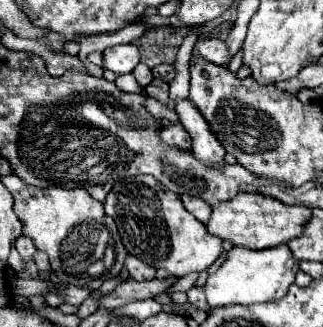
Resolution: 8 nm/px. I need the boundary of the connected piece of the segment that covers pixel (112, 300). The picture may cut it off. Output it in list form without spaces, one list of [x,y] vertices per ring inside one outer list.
[[[167,276],[163,280],[149,280],[149,282],[137,282],[137,280],[125,280],[121,282],[111,294],[103,296],[99,300],[99,306],[105,306],[109,310],[121,308],[129,302],[135,300],[147,300],[147,298],[157,298],[159,294],[167,294],[169,286],[175,284],[177,276]]]

